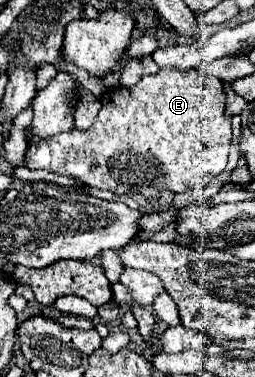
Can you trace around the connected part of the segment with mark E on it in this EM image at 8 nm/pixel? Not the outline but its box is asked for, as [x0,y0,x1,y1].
[25,68,233,198]

